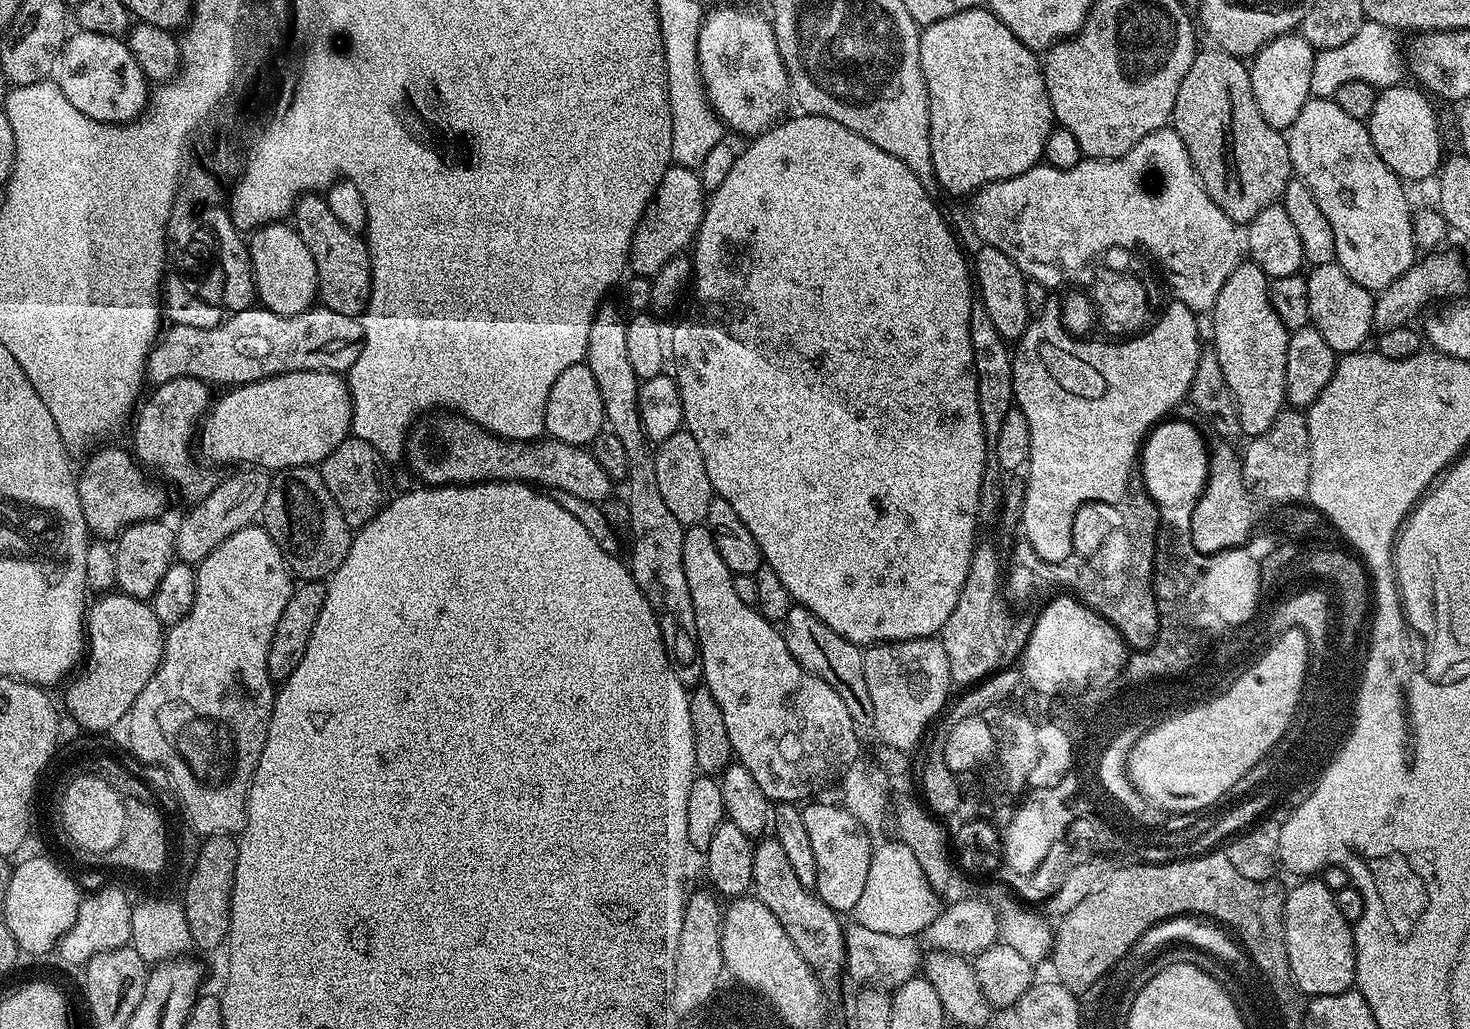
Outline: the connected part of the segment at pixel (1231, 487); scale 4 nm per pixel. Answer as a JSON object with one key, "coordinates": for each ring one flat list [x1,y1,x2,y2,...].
{"coordinates":[[1235,447,1212,448,1208,457,1208,479,1203,492,1191,505,1193,518,1193,544,1202,555,1213,555,1218,551,1247,545,1252,536,1256,516,1252,513,1250,489,1244,482,1244,462]]}

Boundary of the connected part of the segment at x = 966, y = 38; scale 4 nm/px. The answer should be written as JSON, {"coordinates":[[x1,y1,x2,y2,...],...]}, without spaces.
{"coordinates":[[984,6,971,8,965,12,954,14,950,18,942,18,938,22,927,25,920,34,920,61,922,62,922,74,926,78,926,90,930,98,930,154,934,162,936,181,945,193,949,192,952,196,968,198,983,188,985,184,1014,178,1043,161,1046,138,1053,130,1054,117,1044,81,1041,57,1022,42,1018,42,1018,38,1014,38,1014,34,1010,34,1007,26,991,10]]}

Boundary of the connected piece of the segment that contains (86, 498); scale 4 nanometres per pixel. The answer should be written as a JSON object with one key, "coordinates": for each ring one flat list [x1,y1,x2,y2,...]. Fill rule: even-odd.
{"coordinates":[[125,448,93,451,87,457,88,465,78,472,76,485,82,502,82,514,88,523,89,533,100,538,116,538,132,524,164,516,162,514,164,503,168,500,167,494,159,488,161,485,155,479,146,475,145,469,138,463,135,455]]}

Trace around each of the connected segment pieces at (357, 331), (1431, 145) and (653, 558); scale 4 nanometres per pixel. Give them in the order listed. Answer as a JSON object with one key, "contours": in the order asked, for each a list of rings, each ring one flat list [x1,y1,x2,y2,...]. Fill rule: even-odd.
{"contours":[[[253,306,242,310,241,312,232,312,225,315,218,326,209,329,201,327,182,326,172,324,165,327,161,331,155,346,148,352,148,366,146,369,146,380,149,385,165,384,174,378,198,378,203,384,215,386,215,384,224,384,223,386,235,386,238,384,253,384,259,380,265,380,271,376,281,376,287,372,335,372,337,374,347,373,350,366,354,366,354,362,360,353,360,345,364,343,364,326,363,323,355,316,347,316,346,314,334,314,334,310,323,306,313,306,307,312,300,313,299,316,283,316,282,314,274,314,269,308,263,306]],[[1401,82,1377,91,1373,112,1366,119,1368,133,1374,150,1378,150,1382,162,1390,166,1395,176,1405,182,1431,181,1439,173,1442,163,1440,124,1432,109,1433,101,1419,87,1407,88,1406,85,1407,83]],[[609,302,601,303,600,309,596,312,596,317,592,323,590,330,590,342,588,343,588,354,586,362,590,366,590,374,594,374,594,382,598,382,598,394,602,394,602,406,604,407,604,419,607,427,622,442,622,446,626,446,626,466,628,474,626,483,628,483,628,502,626,501,627,521,626,528,632,535,632,560,630,559,630,571,634,582,638,586,638,590,642,590,642,594,646,598,646,602,650,602,650,610,654,610,654,618,658,622,658,630,662,634,662,642,666,646,666,654,670,658,670,666,674,670,674,674,678,674,678,682,682,682,685,688,691,690,701,683,702,673,700,670,700,643,698,642,698,622,694,622,694,602,690,602,690,586,686,586,686,570,682,566,682,542,684,541,684,525,678,522,673,511,666,506,665,499,662,498,661,491,658,490,657,475,655,473,655,451,653,445,648,439,648,435,644,432,644,427,640,421,638,414,638,390,640,389,640,379,634,374,634,366,630,366,630,358,626,351,626,330,628,329,625,317,620,317,620,312,614,305]]]}

